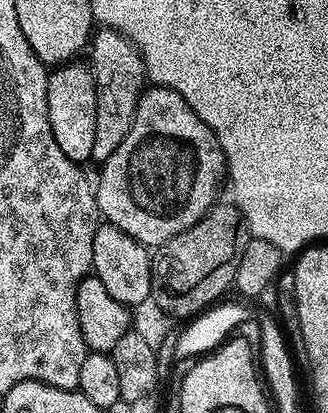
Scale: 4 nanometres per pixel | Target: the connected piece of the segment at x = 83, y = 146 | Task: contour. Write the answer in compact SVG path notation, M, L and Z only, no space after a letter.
M65 64L50 71L47 80L47 107L49 108L49 128L53 128L53 140L57 140L57 148L65 152L65 156L73 162L87 164L92 161L93 140L97 136L97 92L95 81L86 65Z

